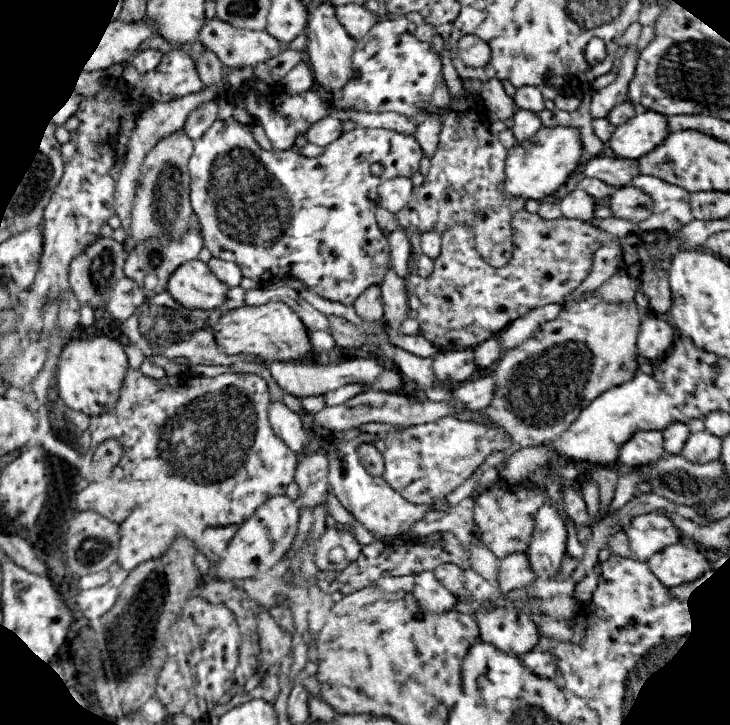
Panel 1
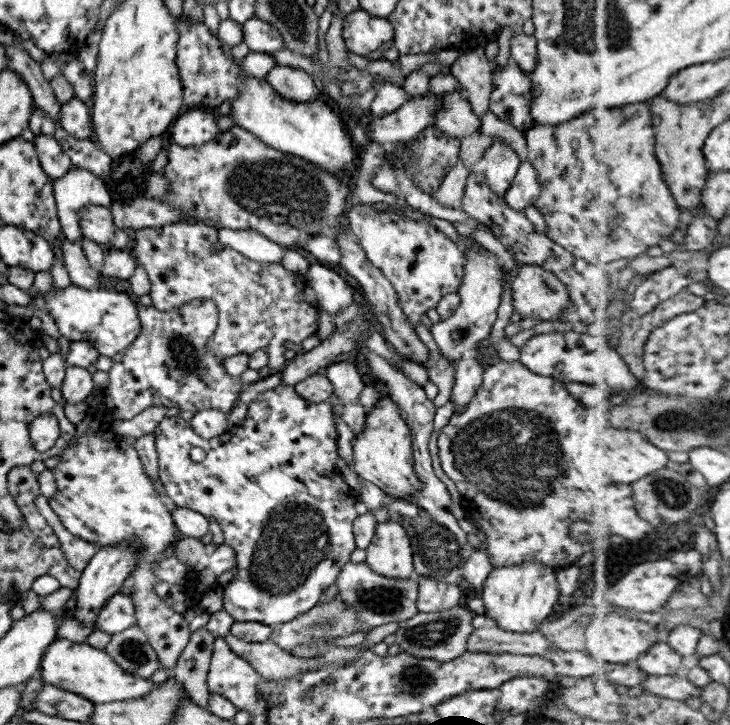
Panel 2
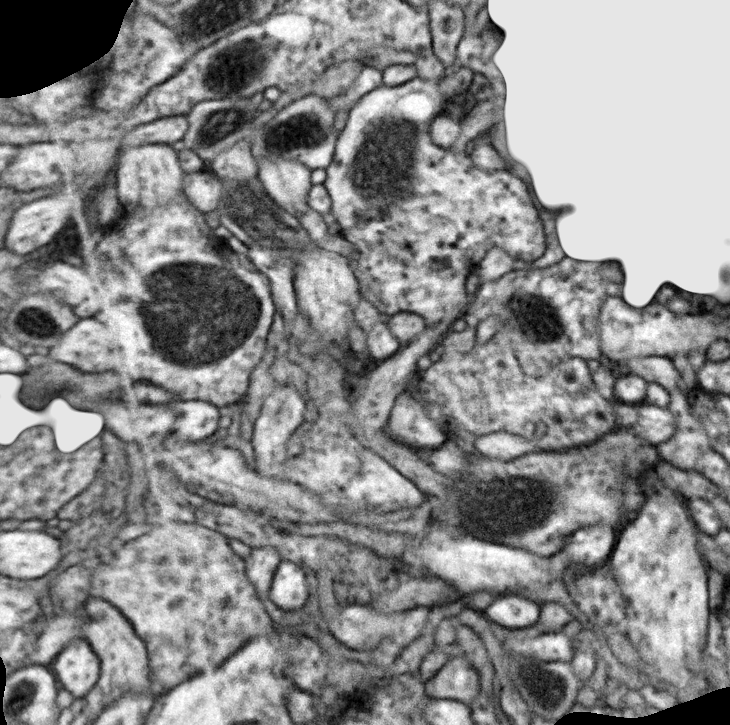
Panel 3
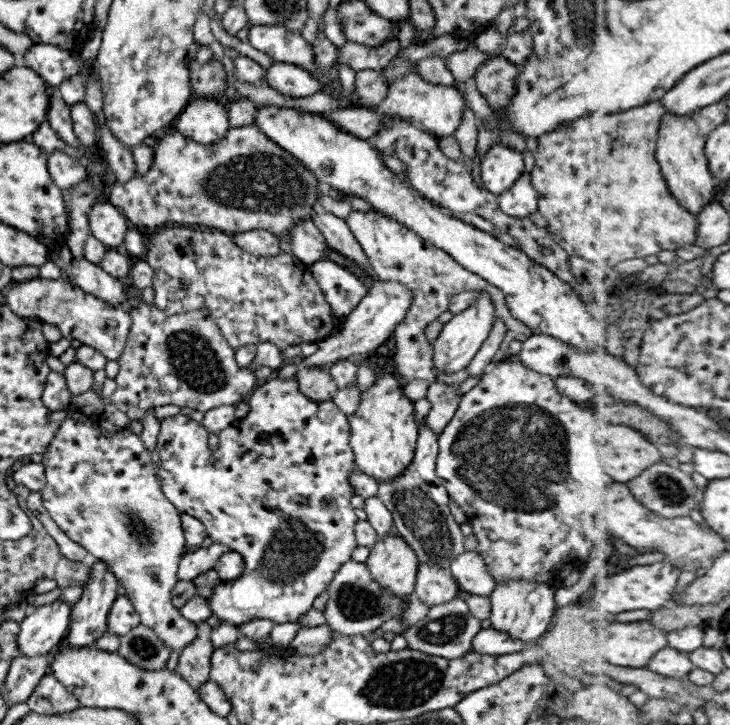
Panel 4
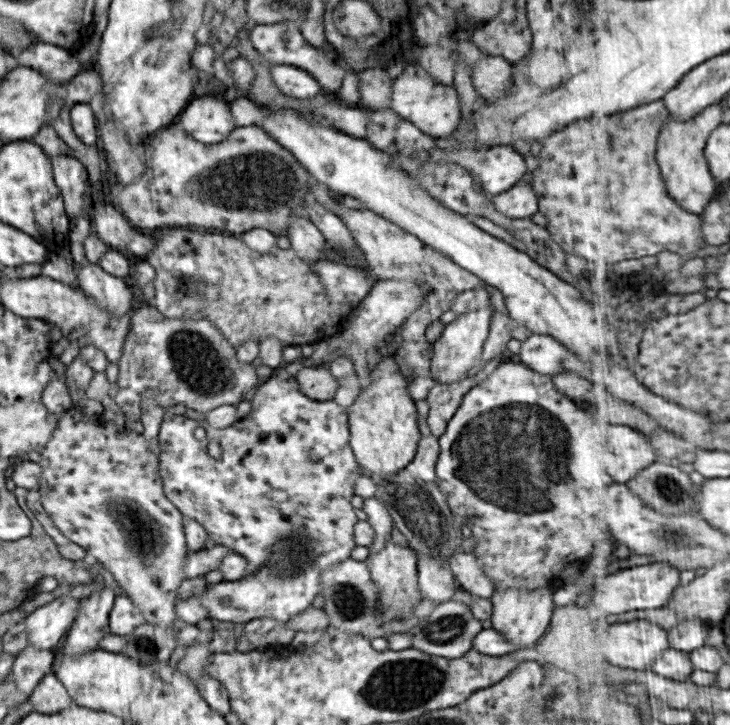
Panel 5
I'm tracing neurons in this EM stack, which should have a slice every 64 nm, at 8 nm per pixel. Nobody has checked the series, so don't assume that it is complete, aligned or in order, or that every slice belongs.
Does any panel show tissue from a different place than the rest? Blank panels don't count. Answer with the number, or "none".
none

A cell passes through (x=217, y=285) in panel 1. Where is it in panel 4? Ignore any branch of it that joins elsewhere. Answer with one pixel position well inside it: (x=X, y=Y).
(x=392, y=564)

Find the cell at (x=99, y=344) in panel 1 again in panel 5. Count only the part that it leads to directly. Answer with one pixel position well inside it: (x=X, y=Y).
(x=522, y=616)

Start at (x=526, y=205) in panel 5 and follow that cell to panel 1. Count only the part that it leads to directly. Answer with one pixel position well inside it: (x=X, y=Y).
(x=432, y=596)

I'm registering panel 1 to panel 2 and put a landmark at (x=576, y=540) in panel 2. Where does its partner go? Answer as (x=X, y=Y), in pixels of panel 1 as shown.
(x=103, y=448)

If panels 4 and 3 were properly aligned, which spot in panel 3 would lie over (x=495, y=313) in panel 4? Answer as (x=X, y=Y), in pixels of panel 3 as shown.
(x=254, y=446)

